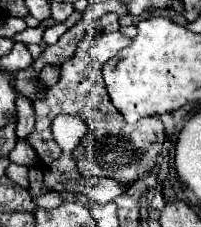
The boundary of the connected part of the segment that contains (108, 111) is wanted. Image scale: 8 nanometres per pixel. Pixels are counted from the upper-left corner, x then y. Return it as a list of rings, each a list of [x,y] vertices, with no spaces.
[[[122,32],[90,34],[82,38],[78,42],[76,54],[62,64],[58,84],[48,88],[42,100],[34,102],[36,130],[26,138],[26,142],[36,150],[44,166],[50,166],[62,154],[50,130],[50,124],[58,114],[78,114],[88,126],[86,136],[80,140],[80,144],[72,152],[78,164],[78,170],[84,178],[104,176],[104,178],[114,178],[120,186],[130,186],[156,166],[156,160],[162,152],[162,144],[166,136],[160,118],[156,116],[144,118],[136,122],[136,126],[130,126],[128,122],[124,122],[122,114],[112,106],[104,86],[104,78],[102,78],[104,62],[116,56],[118,50],[126,48],[130,42],[132,40],[126,38]]]

